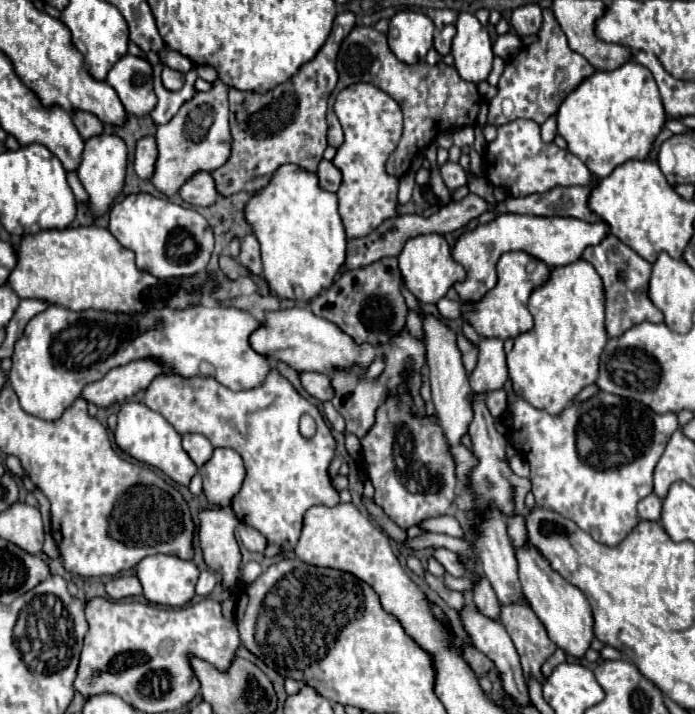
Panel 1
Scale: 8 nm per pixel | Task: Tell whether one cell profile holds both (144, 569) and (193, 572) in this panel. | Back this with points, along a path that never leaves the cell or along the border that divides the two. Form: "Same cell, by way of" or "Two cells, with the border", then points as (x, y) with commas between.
Same cell, by way of (169, 579)

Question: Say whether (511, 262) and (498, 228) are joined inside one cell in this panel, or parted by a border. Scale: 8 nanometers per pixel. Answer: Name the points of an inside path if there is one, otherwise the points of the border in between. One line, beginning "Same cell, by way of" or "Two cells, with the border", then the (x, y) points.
Two cells, with the border (486, 293), (497, 284), (496, 266), (501, 255), (505, 253), (527, 253), (527, 255), (539, 259), (539, 261), (542, 261), (550, 268)

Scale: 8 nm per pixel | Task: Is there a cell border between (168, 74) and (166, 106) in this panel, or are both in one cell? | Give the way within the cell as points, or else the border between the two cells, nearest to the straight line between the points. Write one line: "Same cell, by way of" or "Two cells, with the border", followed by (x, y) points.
Two cells, with the border (158, 74), (161, 78), (162, 84), (165, 86), (165, 89), (168, 89), (169, 91), (180, 91), (183, 88), (185, 82), (184, 74)

